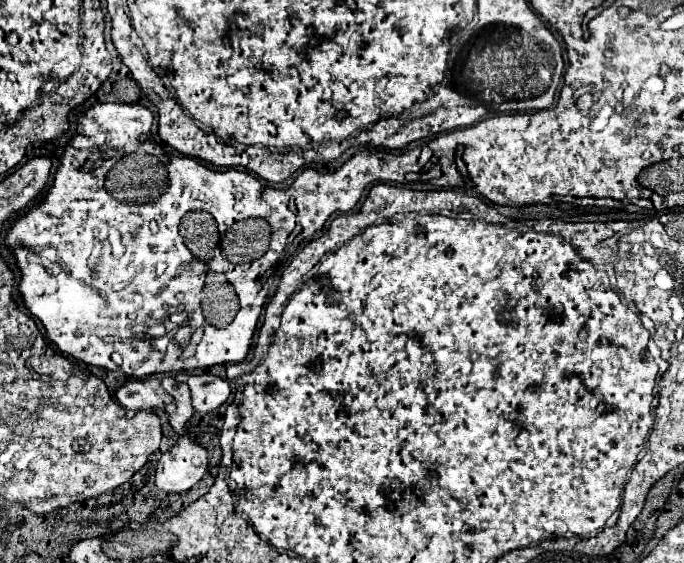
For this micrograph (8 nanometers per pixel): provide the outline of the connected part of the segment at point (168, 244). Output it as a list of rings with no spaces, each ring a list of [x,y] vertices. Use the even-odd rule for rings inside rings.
[[[95,103],[93,107],[89,107],[83,115],[77,117],[75,135],[61,155],[61,165],[55,171],[53,185],[47,191],[43,203],[33,205],[23,217],[19,217],[9,227],[5,235],[5,245],[11,249],[15,263],[21,271],[19,295],[27,311],[43,323],[49,341],[55,343],[61,353],[71,355],[77,361],[95,367],[105,367],[111,371],[121,369],[123,373],[133,377],[147,377],[171,371],[171,347],[165,351],[165,355],[161,355],[159,351],[151,351],[151,337],[147,329],[151,323],[161,323],[161,319],[167,321],[173,313],[201,315],[203,309],[203,317],[209,323],[205,325],[204,336],[196,347],[195,355],[179,362],[180,370],[203,369],[217,364],[244,361],[251,349],[253,333],[257,329],[257,321],[263,311],[265,299],[269,295],[267,285],[259,283],[259,277],[265,271],[271,271],[279,265],[283,251],[287,249],[287,239],[297,225],[297,215],[289,209],[289,201],[303,201],[303,207],[305,201],[317,201],[317,213],[313,209],[313,203],[307,205],[307,211],[311,211],[311,215],[317,215],[313,225],[307,229],[321,231],[325,221],[333,213],[345,213],[353,209],[361,197],[361,191],[367,185],[377,181],[404,184],[407,173],[405,153],[411,153],[401,151],[401,155],[393,155],[393,151],[363,149],[355,153],[335,173],[320,173],[315,169],[306,168],[297,177],[295,185],[291,185],[285,191],[279,191],[267,185],[261,187],[261,183],[257,183],[259,179],[249,175],[247,171],[213,171],[197,163],[195,159],[165,155],[151,135],[149,121],[153,121],[153,113],[137,103]],[[249,217],[261,217],[271,225],[269,249],[251,263],[235,265],[223,255],[221,239],[225,239],[231,225],[247,221]],[[131,295],[137,295],[135,313],[131,305]],[[119,349],[133,351],[133,357],[127,359],[121,367],[111,365],[111,353]]]

